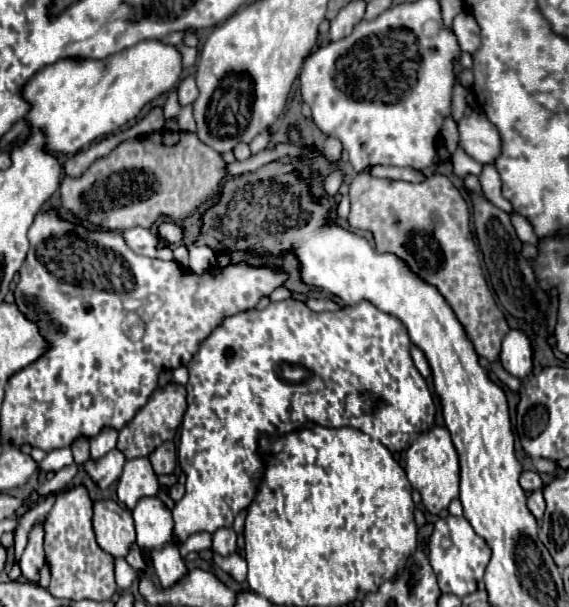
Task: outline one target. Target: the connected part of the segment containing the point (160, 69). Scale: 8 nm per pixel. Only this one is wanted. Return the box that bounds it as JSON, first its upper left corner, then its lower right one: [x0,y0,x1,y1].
[23,39,181,153]

